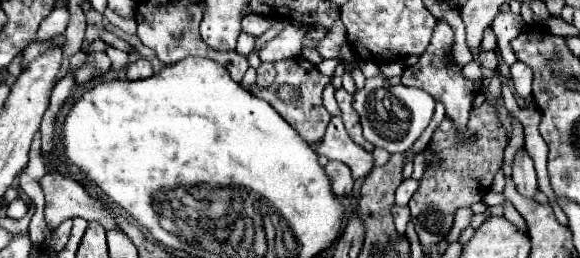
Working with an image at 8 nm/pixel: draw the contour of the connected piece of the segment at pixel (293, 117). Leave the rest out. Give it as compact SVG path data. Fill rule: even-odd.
M291 58L291 60L279 60L275 62L275 70L277 70L277 76L275 76L275 82L269 86L269 88L259 88L257 84L253 84L249 88L251 94L255 94L257 98L263 98L267 100L295 130L297 134L307 142L307 144L315 144L323 138L323 132L331 120L331 114L323 108L323 102L321 102L321 92L323 88L331 82L329 76L321 74L309 60L305 58ZM281 84L295 84L301 92L301 102L281 102L277 98L277 86Z

